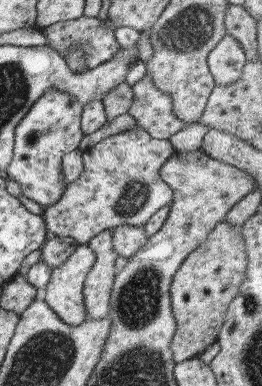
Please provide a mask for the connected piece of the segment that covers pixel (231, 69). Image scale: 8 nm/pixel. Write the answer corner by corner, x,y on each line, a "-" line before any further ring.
226,35
207,56
207,65
217,86
226,86
241,77
245,52
237,39

